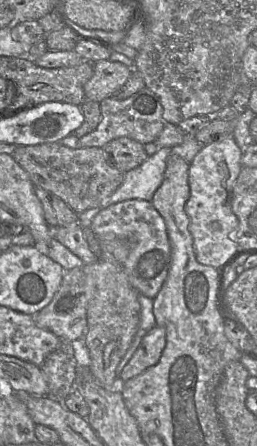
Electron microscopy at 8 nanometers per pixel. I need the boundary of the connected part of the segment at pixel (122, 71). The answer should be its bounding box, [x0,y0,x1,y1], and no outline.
[84,60,131,102]

